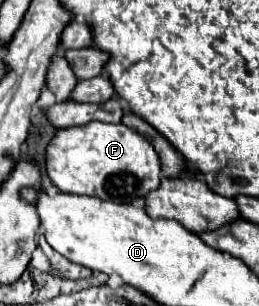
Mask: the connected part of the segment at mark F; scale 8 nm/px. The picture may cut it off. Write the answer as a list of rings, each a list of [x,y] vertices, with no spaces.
[[[87,123],[59,129],[45,147],[45,169],[63,193],[91,195],[115,203],[135,203],[159,187],[161,165],[153,145],[123,123]]]

